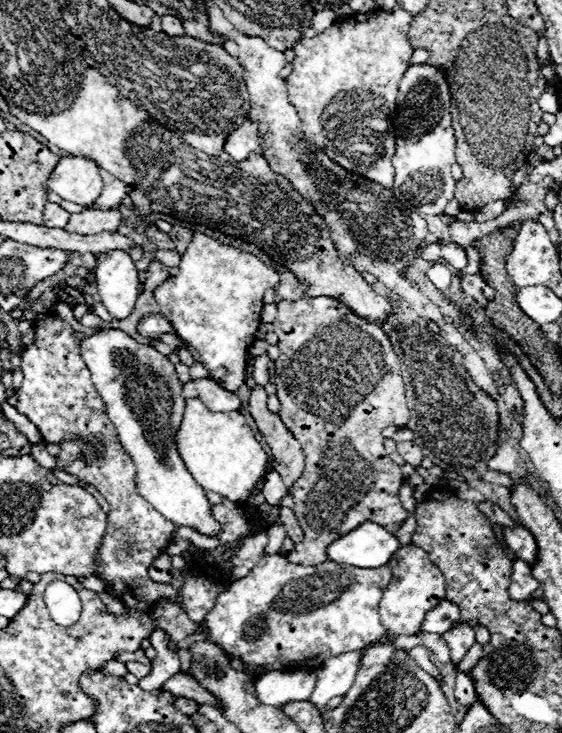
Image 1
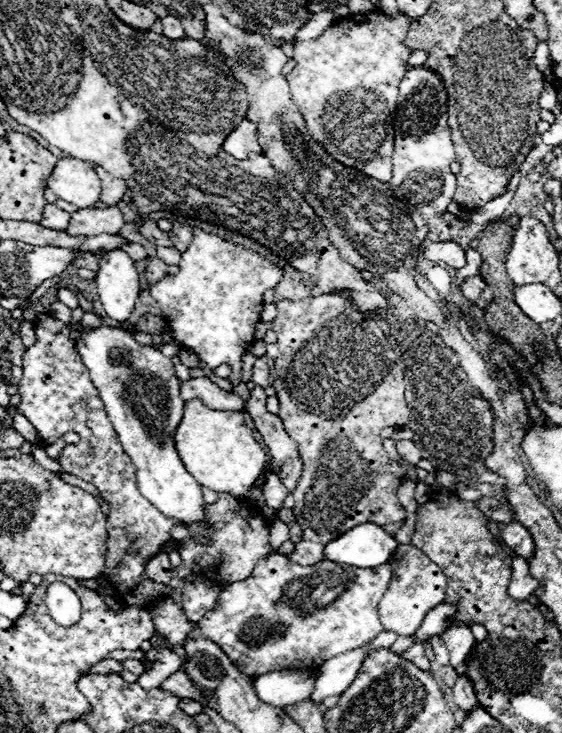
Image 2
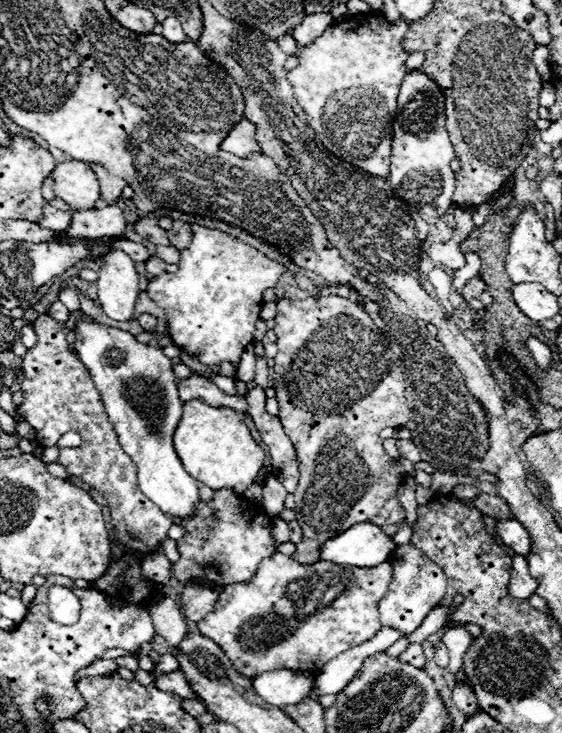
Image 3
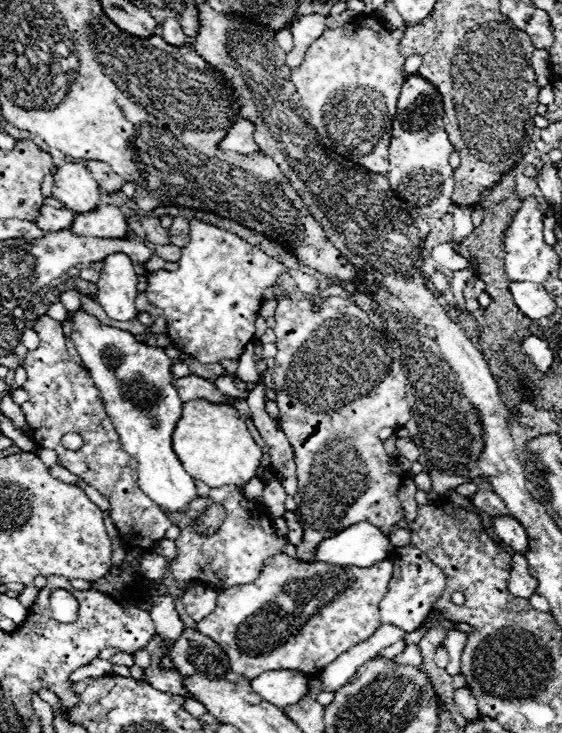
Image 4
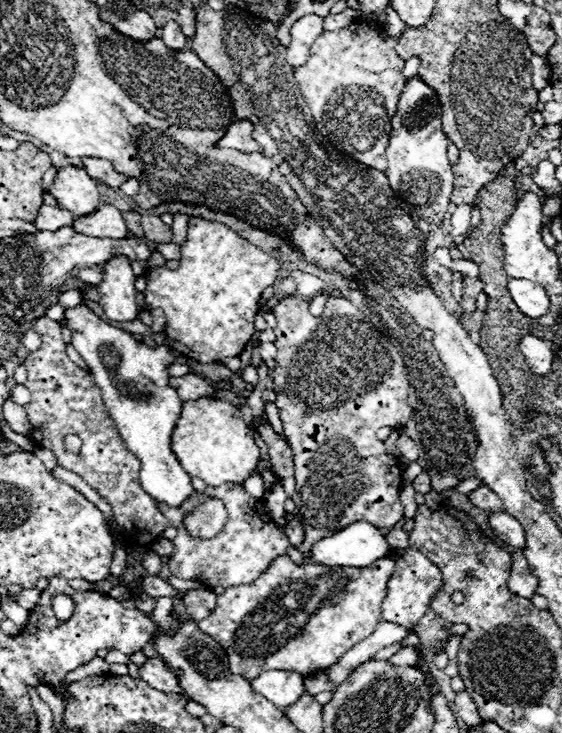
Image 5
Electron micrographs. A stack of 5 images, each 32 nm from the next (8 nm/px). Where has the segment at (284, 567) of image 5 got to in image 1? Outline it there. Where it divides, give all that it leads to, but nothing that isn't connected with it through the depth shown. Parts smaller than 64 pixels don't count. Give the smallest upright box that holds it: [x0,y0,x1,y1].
[202,562,392,674]

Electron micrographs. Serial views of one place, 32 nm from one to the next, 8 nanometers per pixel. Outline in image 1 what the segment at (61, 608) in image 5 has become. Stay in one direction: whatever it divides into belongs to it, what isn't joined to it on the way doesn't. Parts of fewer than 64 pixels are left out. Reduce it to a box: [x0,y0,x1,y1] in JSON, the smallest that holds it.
[44,580,82,626]

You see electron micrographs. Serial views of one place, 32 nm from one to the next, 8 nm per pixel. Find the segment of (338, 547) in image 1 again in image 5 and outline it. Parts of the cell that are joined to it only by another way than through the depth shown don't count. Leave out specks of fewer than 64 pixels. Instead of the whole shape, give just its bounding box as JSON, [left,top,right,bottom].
[310,522,390,568]

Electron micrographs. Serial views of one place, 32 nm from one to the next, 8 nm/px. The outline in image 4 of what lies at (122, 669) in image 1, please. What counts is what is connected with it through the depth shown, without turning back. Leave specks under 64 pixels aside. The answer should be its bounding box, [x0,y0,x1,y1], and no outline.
[70,658,112,682]

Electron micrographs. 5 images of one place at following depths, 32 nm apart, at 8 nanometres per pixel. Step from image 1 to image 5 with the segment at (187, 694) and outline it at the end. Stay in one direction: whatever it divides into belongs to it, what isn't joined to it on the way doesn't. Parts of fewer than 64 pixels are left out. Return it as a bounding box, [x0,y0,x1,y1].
[140,658,182,694]

